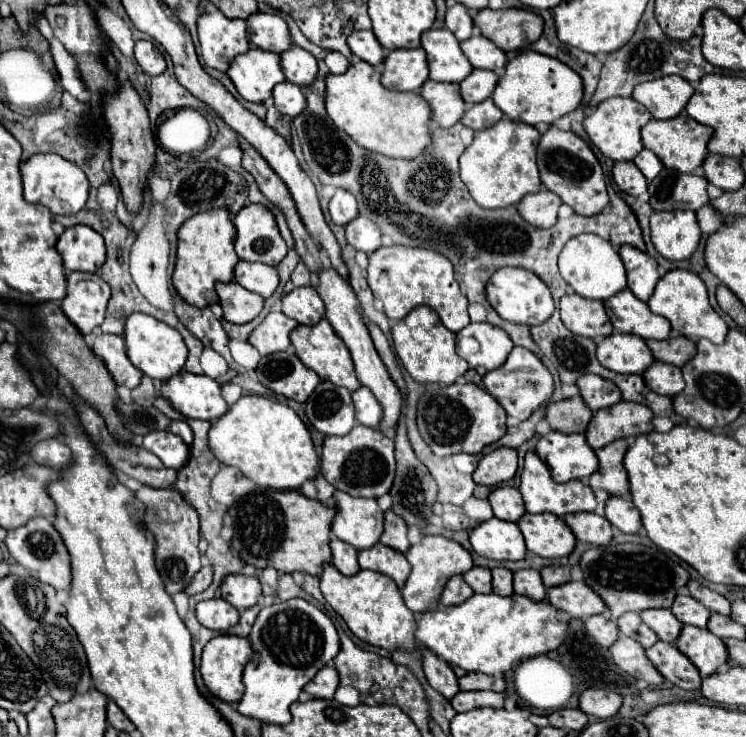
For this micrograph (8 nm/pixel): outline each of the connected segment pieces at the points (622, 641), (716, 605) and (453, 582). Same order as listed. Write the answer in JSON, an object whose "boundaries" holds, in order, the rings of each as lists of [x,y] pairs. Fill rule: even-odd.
{"boundaries":[[[[620,636],[610,646],[610,652],[612,652],[614,662],[630,676],[646,680],[648,684],[664,682],[664,676],[660,676],[660,672],[656,672],[656,668],[648,662],[646,650],[642,648],[642,644],[636,644],[636,640],[632,640],[628,636]]],[[[690,582],[688,584],[688,592],[698,600],[698,602],[702,602],[706,608],[710,608],[712,612],[718,612],[718,614],[730,614],[730,602],[724,598],[724,596],[720,596],[718,592],[712,592],[710,588],[706,588],[706,586],[700,586],[698,582]]],[[[452,576],[442,592],[442,598],[440,602],[444,606],[456,606],[456,604],[462,604],[466,602],[470,596],[472,596],[472,588],[462,580],[462,576]]]]}

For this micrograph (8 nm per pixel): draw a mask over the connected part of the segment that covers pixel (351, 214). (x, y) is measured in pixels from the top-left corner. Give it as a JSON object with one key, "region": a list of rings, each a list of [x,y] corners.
{"region":[[[336,190],[336,194],[332,196],[332,200],[328,204],[328,212],[330,212],[334,224],[346,226],[350,220],[354,220],[358,216],[356,198],[348,190]]]}

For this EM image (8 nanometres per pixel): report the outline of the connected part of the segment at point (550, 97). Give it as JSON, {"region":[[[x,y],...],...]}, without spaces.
{"region":[[[522,50],[506,64],[506,74],[498,80],[492,94],[494,104],[514,122],[536,126],[538,122],[552,124],[556,118],[570,114],[582,100],[582,78],[556,58]]]}

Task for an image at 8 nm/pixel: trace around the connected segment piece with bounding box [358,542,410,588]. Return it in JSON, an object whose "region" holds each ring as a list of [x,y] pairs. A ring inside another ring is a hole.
{"region":[[[380,542],[368,550],[358,552],[358,564],[362,570],[374,570],[374,572],[390,576],[398,584],[398,588],[404,588],[410,576],[410,564],[406,556]]]}

